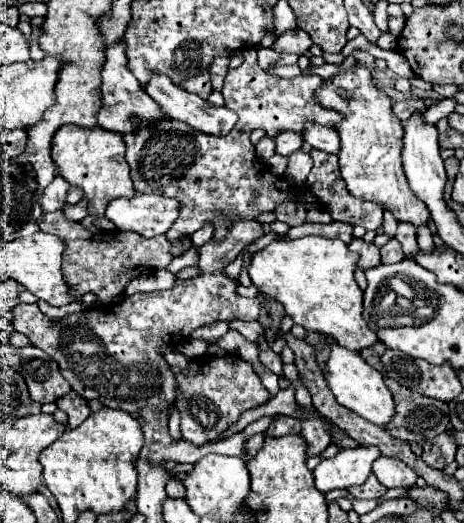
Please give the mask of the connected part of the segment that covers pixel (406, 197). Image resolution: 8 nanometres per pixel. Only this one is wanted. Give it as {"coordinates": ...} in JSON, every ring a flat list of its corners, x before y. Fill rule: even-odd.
{"coordinates":[[356,63,352,71,338,73,338,75,332,75,330,79,326,79,326,85,322,85,322,89,318,89,318,93,316,93,316,101,324,109,334,109,344,115,340,125,336,125,334,129,338,131,338,137,340,137,338,165,340,165,342,179,346,181,350,193,358,199,378,203,382,209,392,211,398,221,410,221,416,227,426,225,430,211,410,189,406,175,402,173,402,161,400,161,402,159,402,123,392,113,392,99,372,83,372,73,362,63]]}

